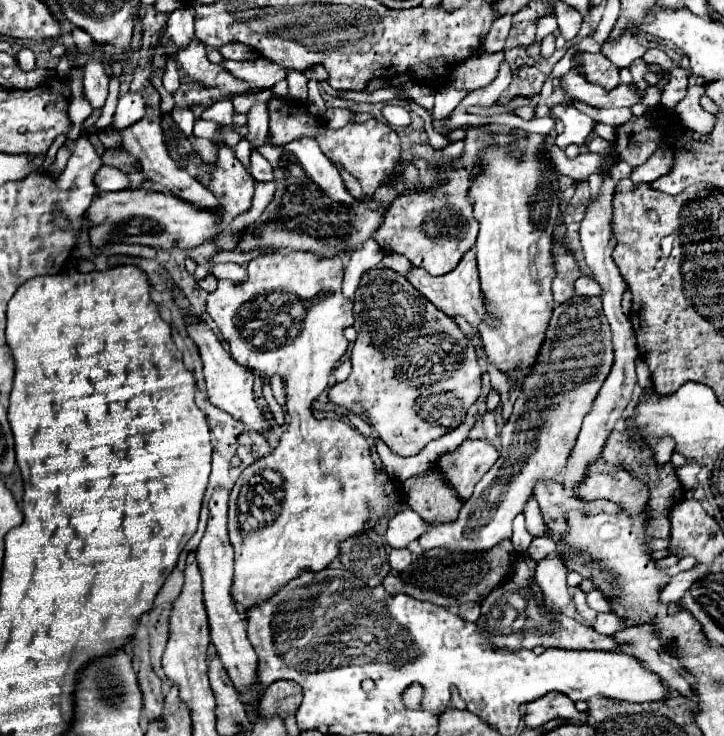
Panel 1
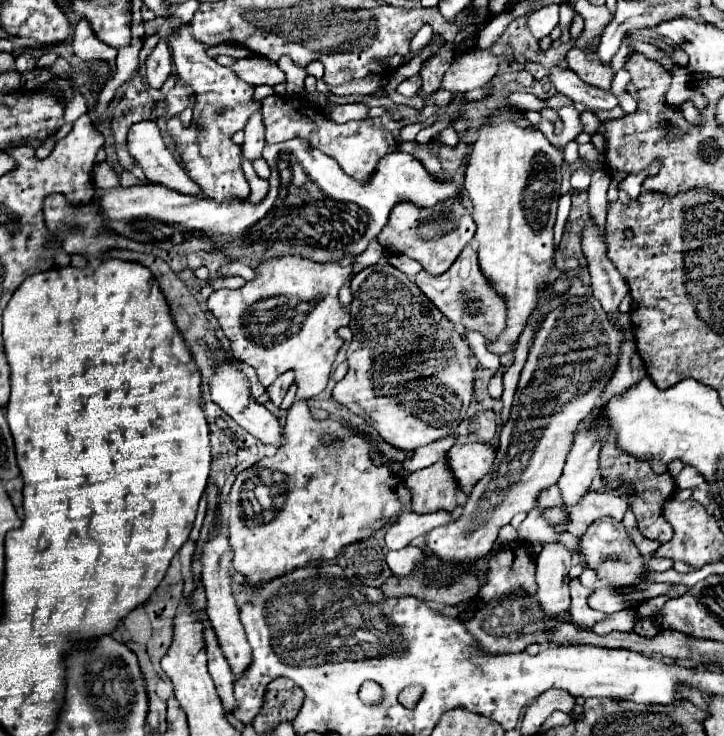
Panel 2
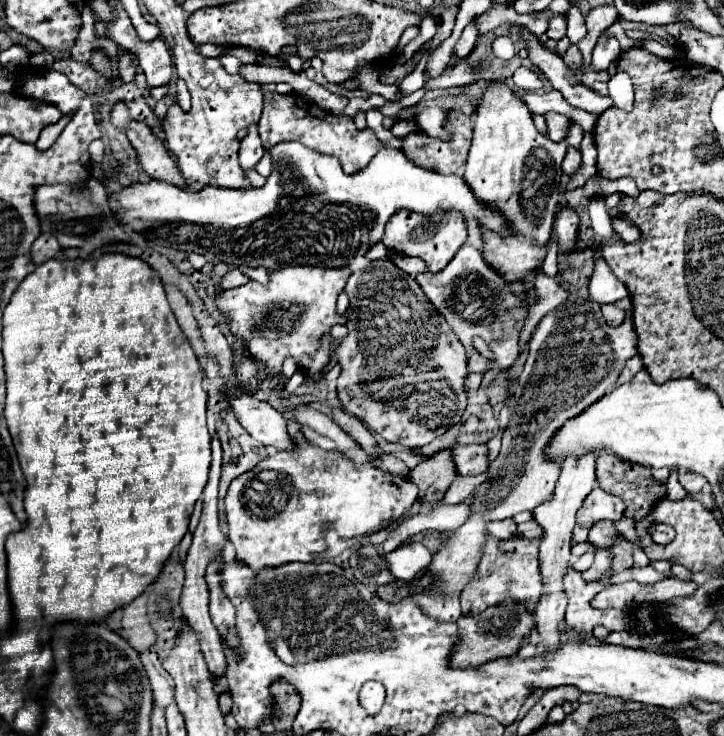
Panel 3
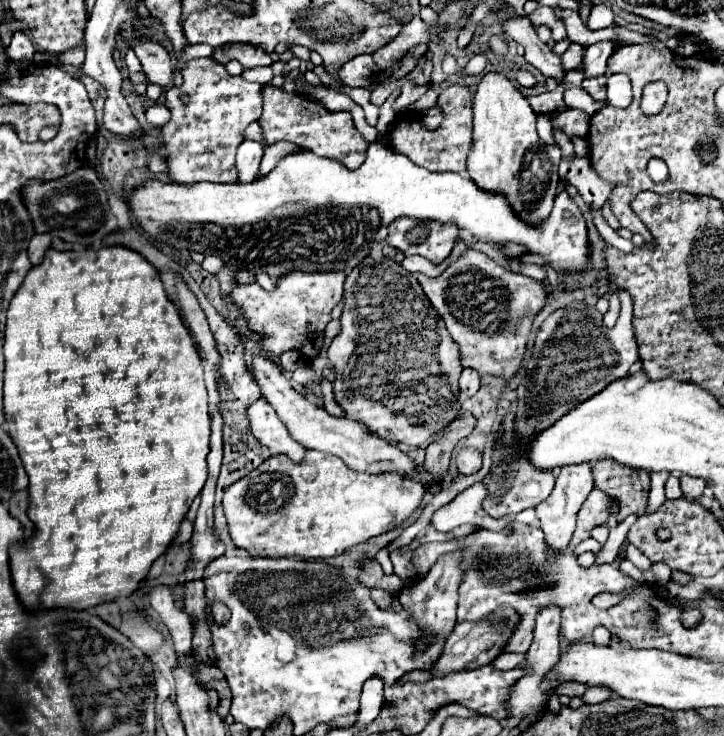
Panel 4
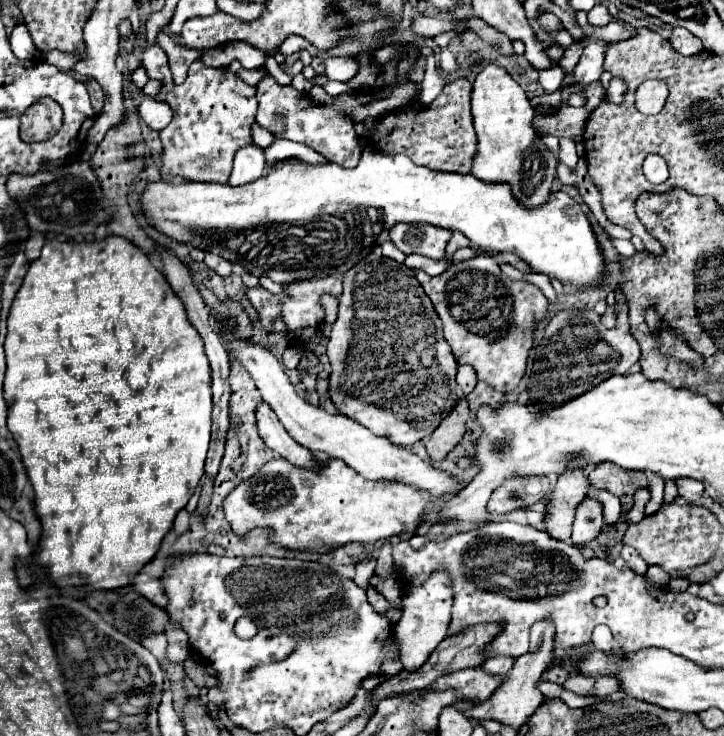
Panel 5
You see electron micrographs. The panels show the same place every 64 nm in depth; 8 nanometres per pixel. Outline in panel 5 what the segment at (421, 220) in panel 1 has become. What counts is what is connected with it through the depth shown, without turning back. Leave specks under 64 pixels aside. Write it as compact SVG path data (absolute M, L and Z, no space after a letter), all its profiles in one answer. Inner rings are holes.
M394 226L390 230L390 240L404 254L420 254L432 260L444 258L444 248L450 238L450 230L440 230L438 226Z

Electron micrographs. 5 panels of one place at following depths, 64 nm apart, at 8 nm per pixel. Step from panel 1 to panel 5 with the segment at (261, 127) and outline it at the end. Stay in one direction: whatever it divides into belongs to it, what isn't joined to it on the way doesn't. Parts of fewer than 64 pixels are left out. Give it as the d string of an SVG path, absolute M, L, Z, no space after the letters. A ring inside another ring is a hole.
M244 146L234 156L234 168L230 174L230 186L244 186L258 180L264 174L264 150L258 146Z

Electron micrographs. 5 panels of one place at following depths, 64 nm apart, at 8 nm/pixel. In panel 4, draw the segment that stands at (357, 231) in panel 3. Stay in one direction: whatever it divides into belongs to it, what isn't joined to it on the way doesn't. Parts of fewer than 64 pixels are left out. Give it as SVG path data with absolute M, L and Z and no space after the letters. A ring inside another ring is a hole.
M380 142L370 144L364 164L356 170L348 170L346 166L340 166L340 162L316 154L292 154L282 158L270 174L252 184L176 184L154 178L136 188L128 200L138 224L158 240L180 250L224 256L226 266L244 268L252 274L266 272L272 280L290 272L348 272L368 256L368 246L372 242L380 244L386 240L388 226L398 218L434 220L442 224L452 222L460 230L468 230L476 240L498 246L514 242L526 248L528 256L542 260L542 264L548 264L560 274L582 274L592 258L584 214L566 192L556 196L554 208L546 220L528 224L512 210L504 194L482 190L464 174L430 172L404 154L388 150Z

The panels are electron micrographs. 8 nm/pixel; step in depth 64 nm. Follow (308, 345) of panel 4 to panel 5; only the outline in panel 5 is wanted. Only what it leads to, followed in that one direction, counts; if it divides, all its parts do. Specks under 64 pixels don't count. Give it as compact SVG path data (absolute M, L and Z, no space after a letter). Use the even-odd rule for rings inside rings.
M316 278L316 280L308 280L308 282L294 282L294 284L288 284L286 286L286 292L284 294L270 294L268 290L264 288L248 288L248 298L252 302L252 306L258 310L260 314L260 320L262 324L270 330L270 324L276 316L282 314L288 330L290 330L290 336L292 338L298 338L300 336L300 330L304 326L320 326L322 320L324 320L324 310L320 306L320 296L324 292L328 294L334 294L334 296L340 296L340 290L342 290L342 280L338 278Z

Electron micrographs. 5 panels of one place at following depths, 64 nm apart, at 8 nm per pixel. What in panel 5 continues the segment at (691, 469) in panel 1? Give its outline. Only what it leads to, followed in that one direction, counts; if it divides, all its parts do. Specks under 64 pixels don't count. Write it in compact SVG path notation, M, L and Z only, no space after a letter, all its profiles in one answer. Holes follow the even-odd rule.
M678 478L678 480L676 480L676 488L678 488L678 494L680 494L688 504L694 504L694 502L704 494L702 482L696 482L696 480L690 480L690 478Z

